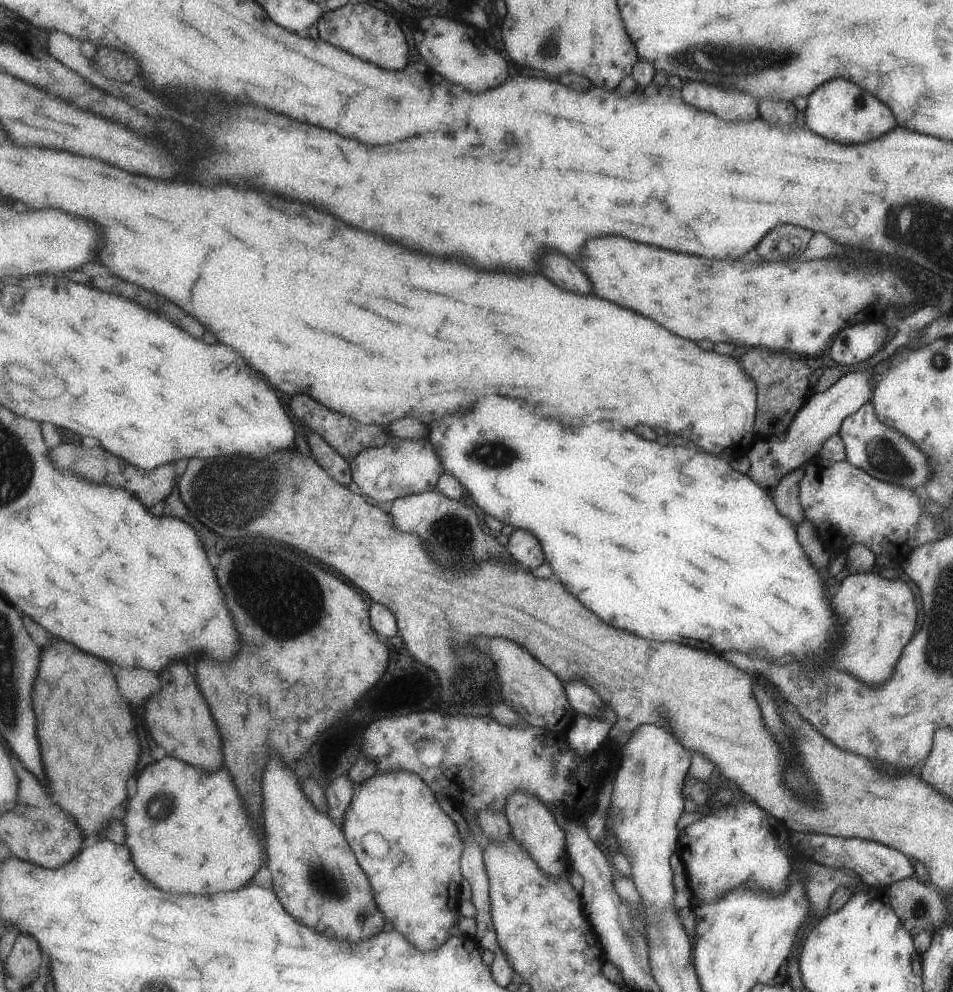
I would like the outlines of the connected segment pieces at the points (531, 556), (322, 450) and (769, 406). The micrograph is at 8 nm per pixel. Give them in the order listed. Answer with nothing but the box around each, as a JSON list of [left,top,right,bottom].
[[505,529,544,568],[308,432,354,484],[741,348,810,437]]

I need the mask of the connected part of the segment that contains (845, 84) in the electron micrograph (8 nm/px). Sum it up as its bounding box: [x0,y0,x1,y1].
[806,78,895,144]

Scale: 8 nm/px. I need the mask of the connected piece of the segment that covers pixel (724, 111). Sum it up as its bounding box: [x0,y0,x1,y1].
[680,81,757,120]

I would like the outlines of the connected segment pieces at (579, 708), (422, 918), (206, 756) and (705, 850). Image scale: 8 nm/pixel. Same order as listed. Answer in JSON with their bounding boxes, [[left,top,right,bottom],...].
[[561,679,604,717],[343,772,464,952],[147,662,225,771],[677,802,794,903]]

